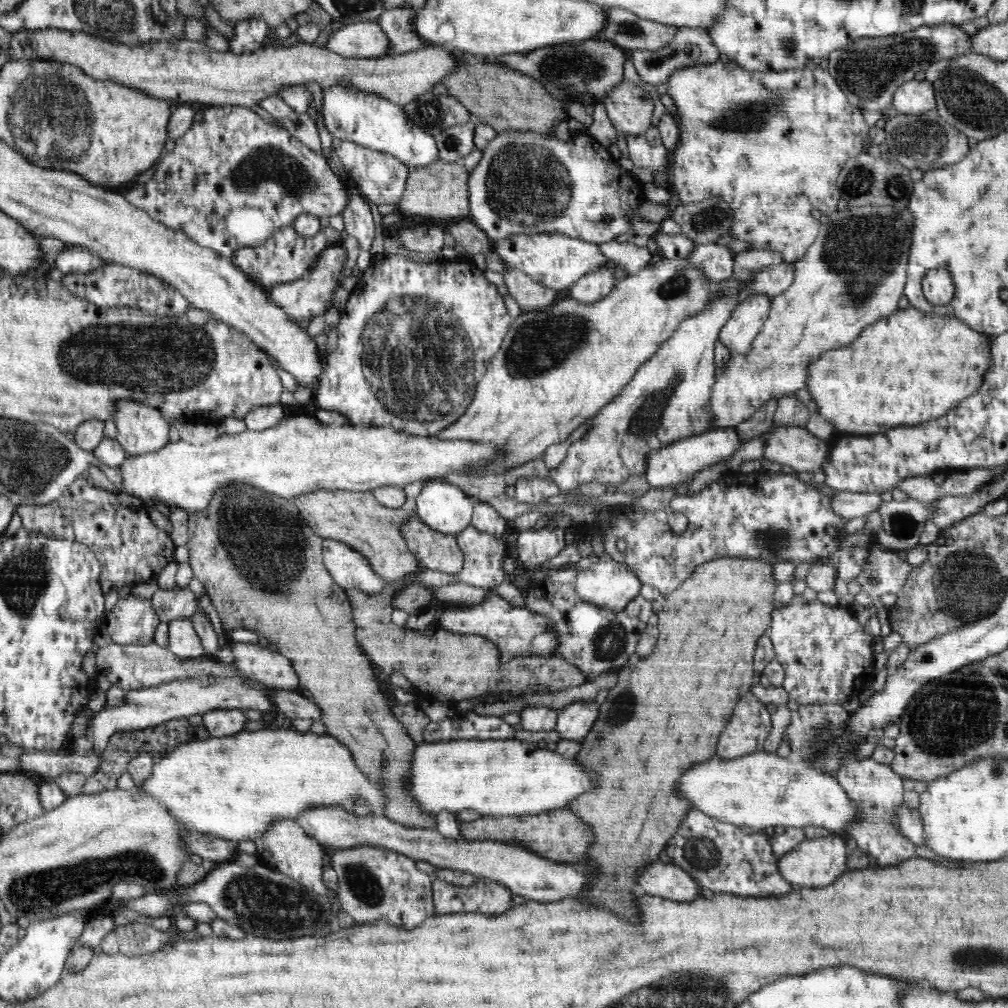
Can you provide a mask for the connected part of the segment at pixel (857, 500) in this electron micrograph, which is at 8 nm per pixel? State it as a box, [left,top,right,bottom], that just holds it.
[831,491,884,518]

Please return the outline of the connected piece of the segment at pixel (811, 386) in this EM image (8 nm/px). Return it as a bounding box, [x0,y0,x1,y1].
[806,307,992,436]

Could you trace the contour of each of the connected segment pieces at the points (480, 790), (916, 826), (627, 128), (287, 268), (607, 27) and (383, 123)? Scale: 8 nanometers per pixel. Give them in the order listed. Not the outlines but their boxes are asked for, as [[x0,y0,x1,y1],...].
[[408,739,592,817],[890,802,928,848],[604,81,654,137],[232,225,328,289],[600,7,677,50],[322,85,439,169]]

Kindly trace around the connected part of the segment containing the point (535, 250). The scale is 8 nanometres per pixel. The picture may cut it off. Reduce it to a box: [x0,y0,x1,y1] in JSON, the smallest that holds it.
[493,234,628,291]

